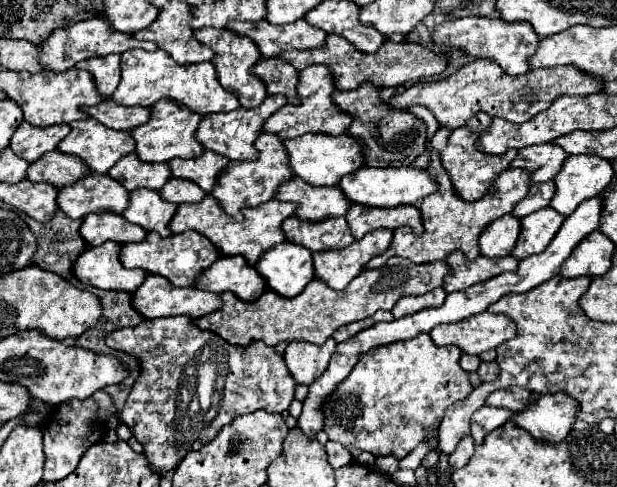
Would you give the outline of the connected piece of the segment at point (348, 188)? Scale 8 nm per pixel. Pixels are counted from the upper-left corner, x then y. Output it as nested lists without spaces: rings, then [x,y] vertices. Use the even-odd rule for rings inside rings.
[[[362,166],[360,170],[342,176],[338,182],[338,188],[344,192],[344,196],[352,204],[370,206],[370,208],[394,208],[394,206],[414,204],[414,202],[426,198],[438,186],[436,186],[436,182],[432,182],[432,178],[426,170],[418,170],[414,166],[402,166],[402,168],[368,168],[368,166]]]

